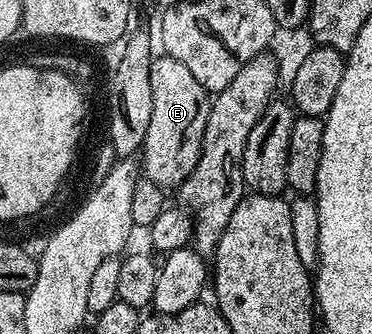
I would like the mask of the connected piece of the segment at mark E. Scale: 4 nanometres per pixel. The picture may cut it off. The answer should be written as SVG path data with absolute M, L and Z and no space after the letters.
M168 55L154 56L151 63L151 91L153 110L151 123L147 123L147 135L143 147L143 159L149 160L144 176L162 187L179 187L195 171L203 147L203 131L207 131L207 115L211 93L179 63Z

